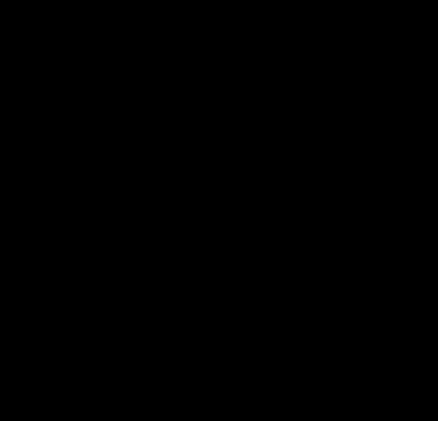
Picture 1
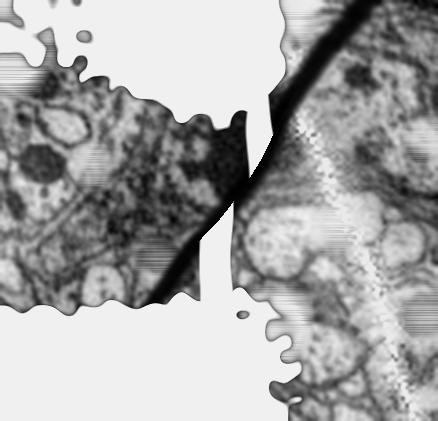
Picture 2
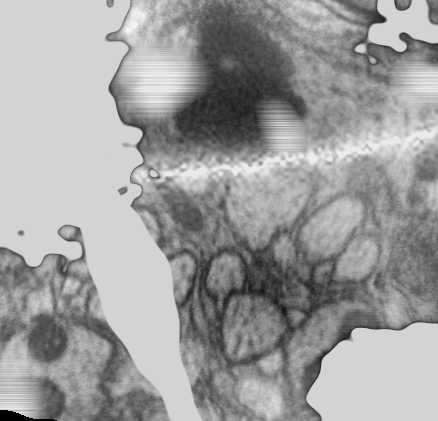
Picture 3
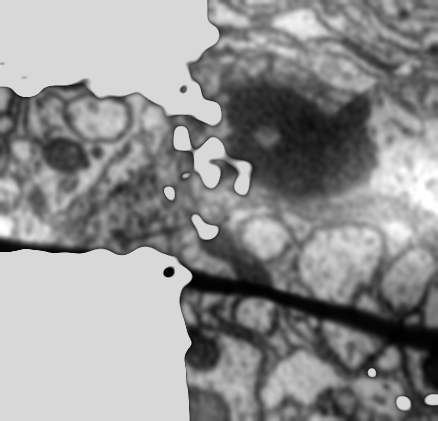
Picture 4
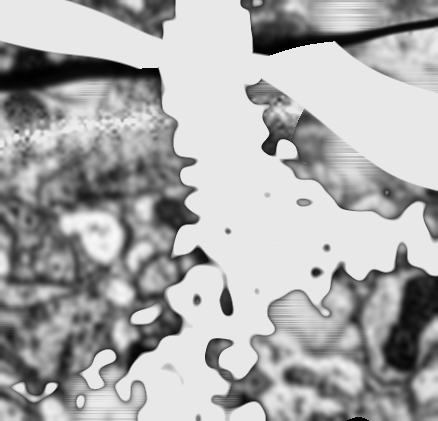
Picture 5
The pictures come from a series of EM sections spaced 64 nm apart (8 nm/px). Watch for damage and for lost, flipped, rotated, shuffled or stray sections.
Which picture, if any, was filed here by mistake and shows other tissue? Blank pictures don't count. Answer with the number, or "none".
none

